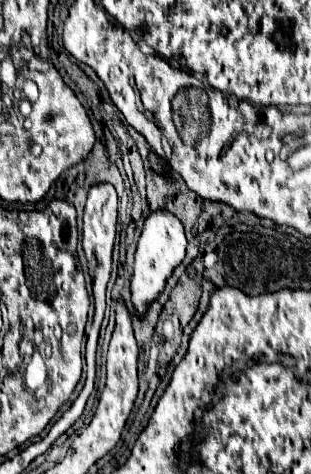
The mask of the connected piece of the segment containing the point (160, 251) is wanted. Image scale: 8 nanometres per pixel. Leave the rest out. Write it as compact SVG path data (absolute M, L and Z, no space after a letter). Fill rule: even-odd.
M154 211L142 229L138 249L136 249L136 259L134 259L134 275L130 281L130 295L132 295L132 305L136 309L138 317L144 317L148 307L158 299L158 295L164 291L164 285L172 271L184 261L186 253L186 235L182 223L168 211Z

